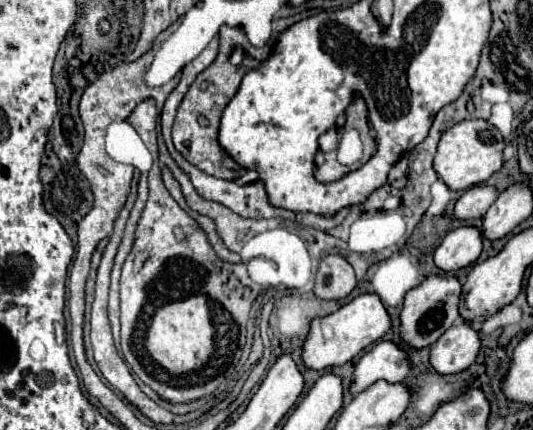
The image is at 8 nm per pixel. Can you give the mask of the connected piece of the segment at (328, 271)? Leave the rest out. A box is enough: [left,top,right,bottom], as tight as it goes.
[315,255,357,299]

